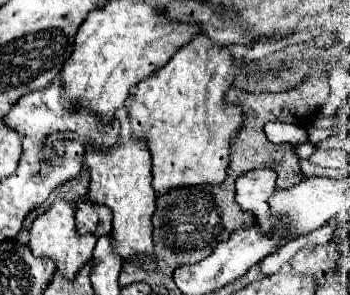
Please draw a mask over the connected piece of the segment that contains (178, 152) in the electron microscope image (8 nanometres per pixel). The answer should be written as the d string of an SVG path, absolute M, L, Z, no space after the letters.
M200 34L194 36L188 46L180 48L162 70L136 86L134 102L130 104L130 128L132 136L146 140L146 148L152 154L156 194L168 194L170 190L184 186L224 182L226 166L230 164L230 138L236 134L244 118L238 106L230 106L224 102L224 94L238 76L240 68L234 66L234 58L230 58L228 50L212 46L212 42Z

